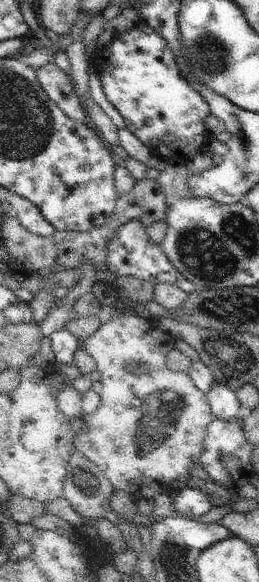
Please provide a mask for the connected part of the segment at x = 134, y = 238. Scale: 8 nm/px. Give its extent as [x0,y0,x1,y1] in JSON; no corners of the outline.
[105,220,197,295]

